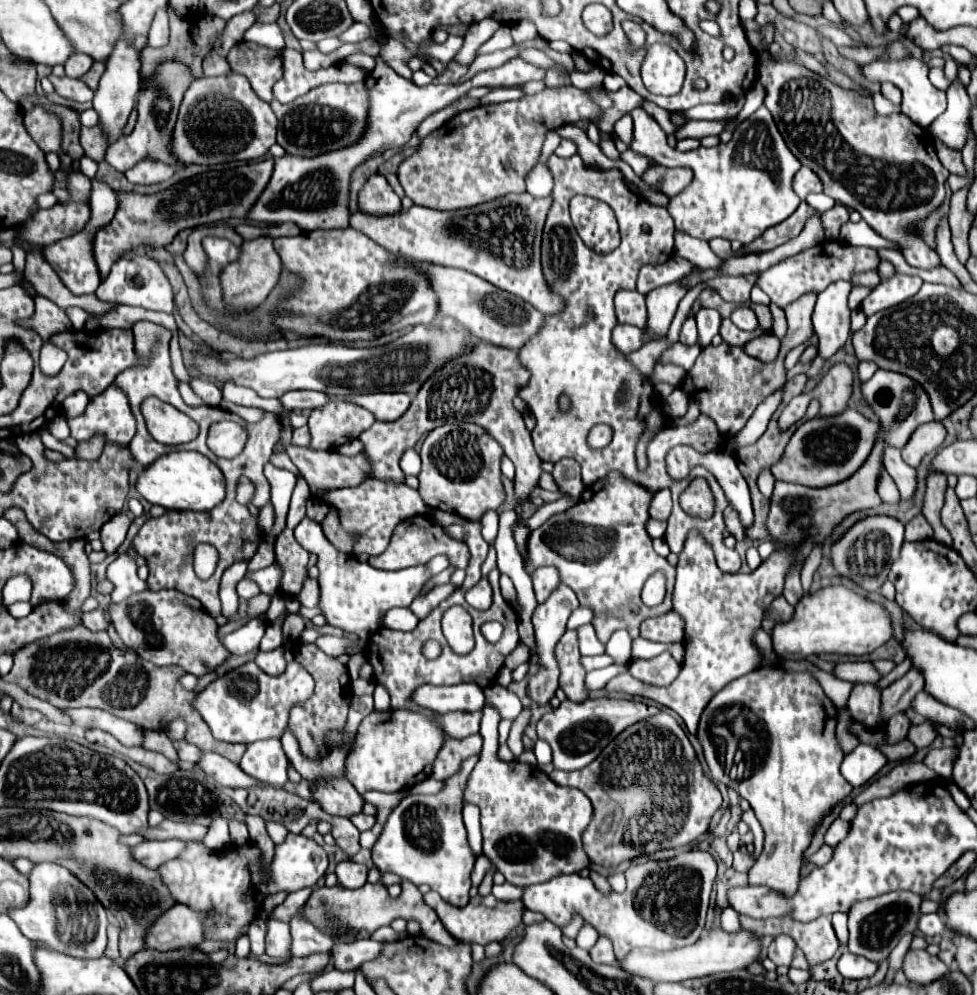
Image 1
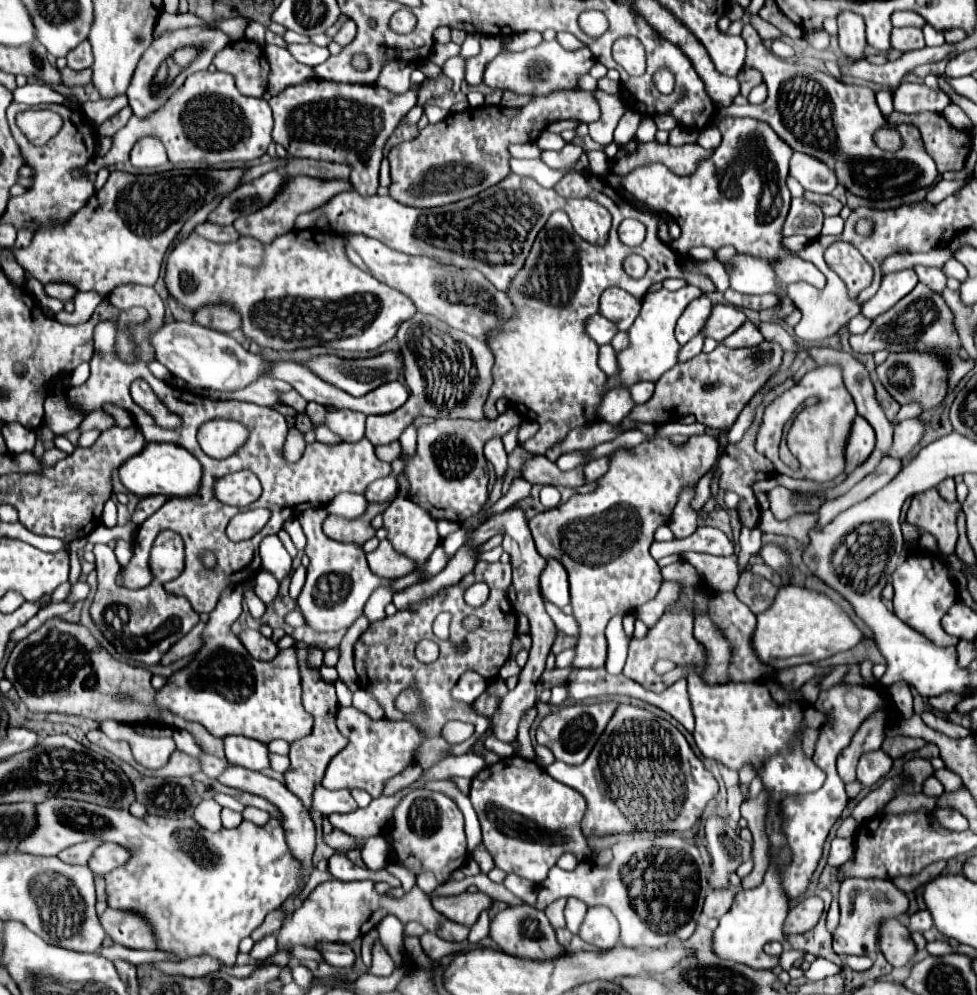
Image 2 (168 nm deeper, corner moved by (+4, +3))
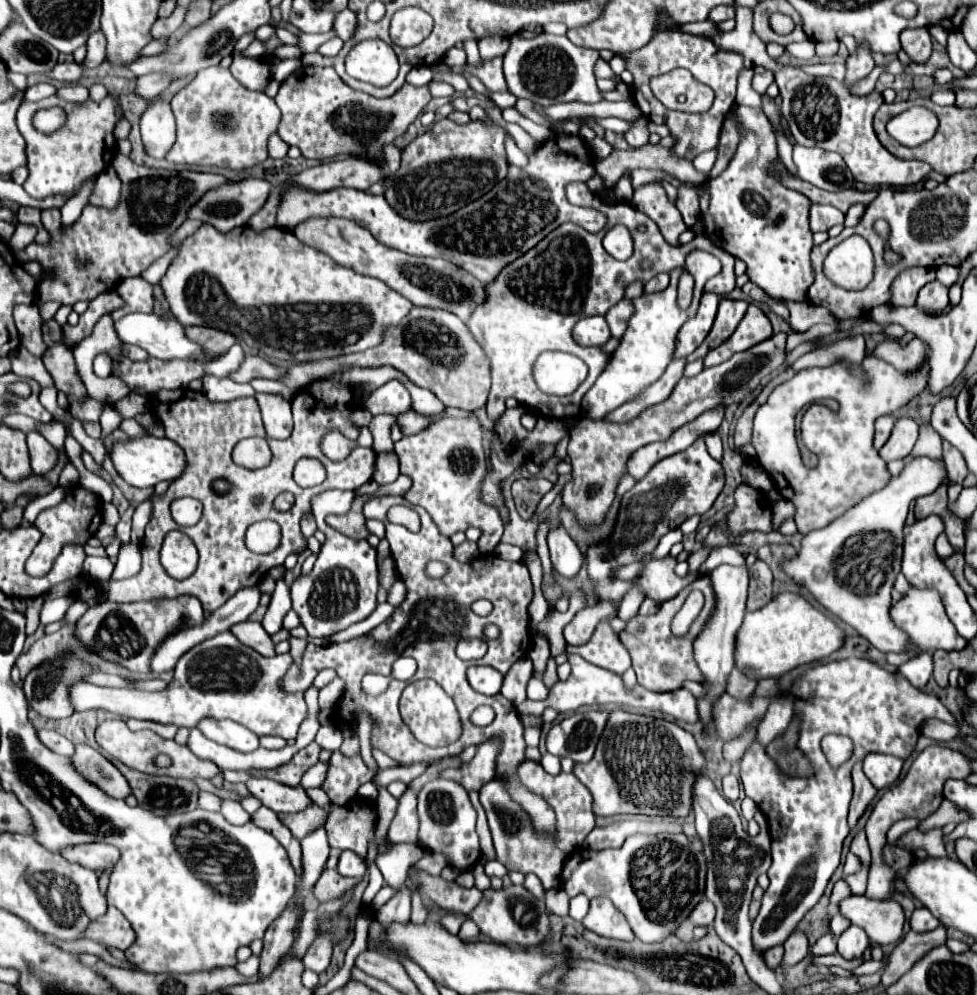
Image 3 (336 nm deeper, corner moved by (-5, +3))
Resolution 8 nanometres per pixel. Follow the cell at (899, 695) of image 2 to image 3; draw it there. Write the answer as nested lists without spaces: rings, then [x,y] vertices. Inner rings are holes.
[[[926,653],[916,659],[910,659],[908,663],[900,665],[898,671],[912,683],[912,687],[924,689],[924,685],[928,683],[928,679],[932,675],[932,655]]]

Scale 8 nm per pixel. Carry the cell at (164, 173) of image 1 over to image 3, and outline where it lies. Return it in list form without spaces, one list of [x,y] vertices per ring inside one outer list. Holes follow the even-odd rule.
[[[164,101],[150,105],[140,119],[140,131],[146,153],[154,159],[164,159],[176,141],[176,125],[170,105]]]

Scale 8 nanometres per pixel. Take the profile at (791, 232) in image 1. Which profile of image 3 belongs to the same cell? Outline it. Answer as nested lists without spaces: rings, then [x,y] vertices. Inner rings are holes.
[[[810,205],[810,231],[826,231],[838,223],[844,223],[844,215],[832,205]]]

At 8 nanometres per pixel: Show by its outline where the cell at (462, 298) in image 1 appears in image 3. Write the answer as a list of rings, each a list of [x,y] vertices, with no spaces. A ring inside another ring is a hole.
[[[336,217],[308,219],[294,229],[294,235],[306,245],[322,249],[322,253],[330,255],[336,263],[350,267],[356,273],[384,281],[388,287],[404,295],[416,307],[436,307],[452,311],[466,323],[476,305],[484,303],[486,299],[486,285],[474,275],[468,275],[464,269],[438,257],[414,257],[388,245],[382,245],[378,239],[374,239],[372,233],[368,233],[354,221]]]

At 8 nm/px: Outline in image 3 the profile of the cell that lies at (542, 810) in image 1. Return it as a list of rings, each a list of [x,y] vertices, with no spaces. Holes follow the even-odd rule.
[[[524,761],[518,767],[518,779],[524,783],[526,789],[546,799],[546,803],[556,813],[556,833],[554,835],[540,835],[534,831],[534,825],[530,821],[530,815],[516,803],[508,789],[504,787],[504,781],[500,777],[488,781],[480,789],[480,803],[488,815],[488,825],[492,831],[494,847],[496,847],[496,859],[508,869],[508,871],[520,871],[520,873],[534,873],[540,879],[546,889],[552,889],[558,885],[560,871],[568,859],[568,855],[582,845],[586,835],[594,829],[594,813],[592,813],[592,795],[590,791],[572,775],[572,773],[560,773],[560,775],[548,775],[540,763],[536,761]]]

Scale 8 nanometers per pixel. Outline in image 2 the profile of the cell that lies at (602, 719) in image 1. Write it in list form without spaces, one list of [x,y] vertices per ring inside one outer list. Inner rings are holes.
[[[601,701],[601,703],[591,703],[591,705],[577,703],[577,705],[561,707],[559,711],[547,715],[541,721],[541,725],[537,729],[537,743],[551,749],[551,753],[555,755],[557,761],[563,761],[569,765],[579,765],[591,753],[595,741],[599,739],[599,735],[607,727],[611,715],[615,713],[615,707],[617,707],[615,701]]]

